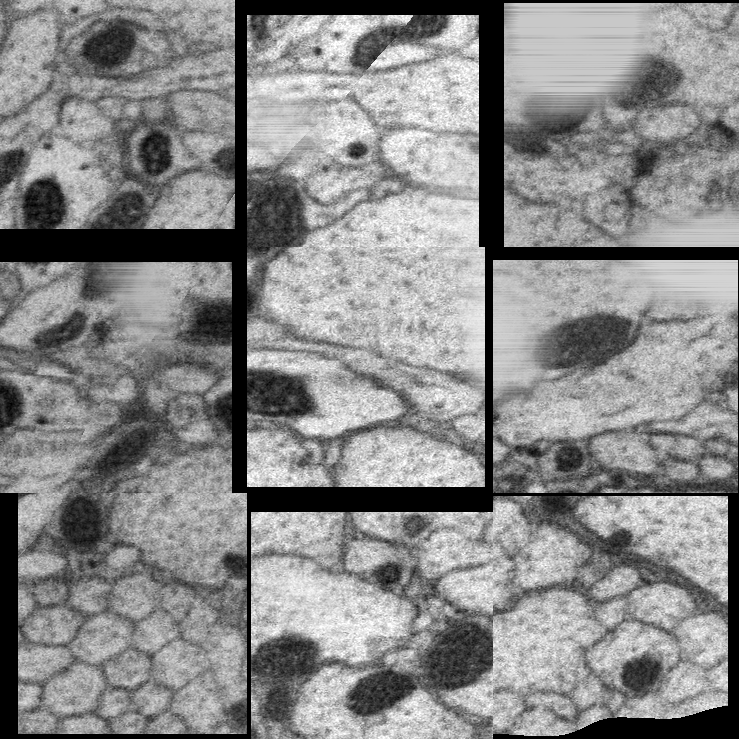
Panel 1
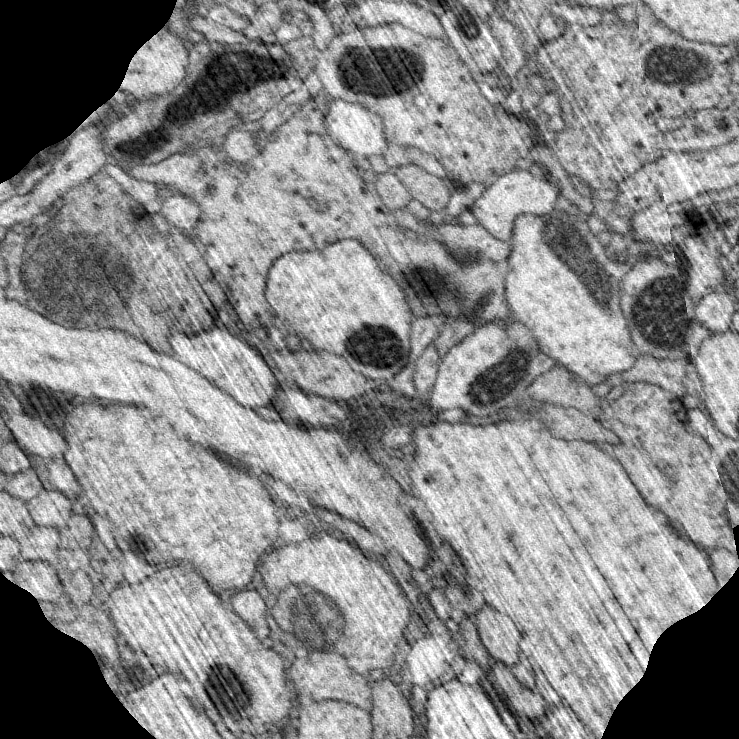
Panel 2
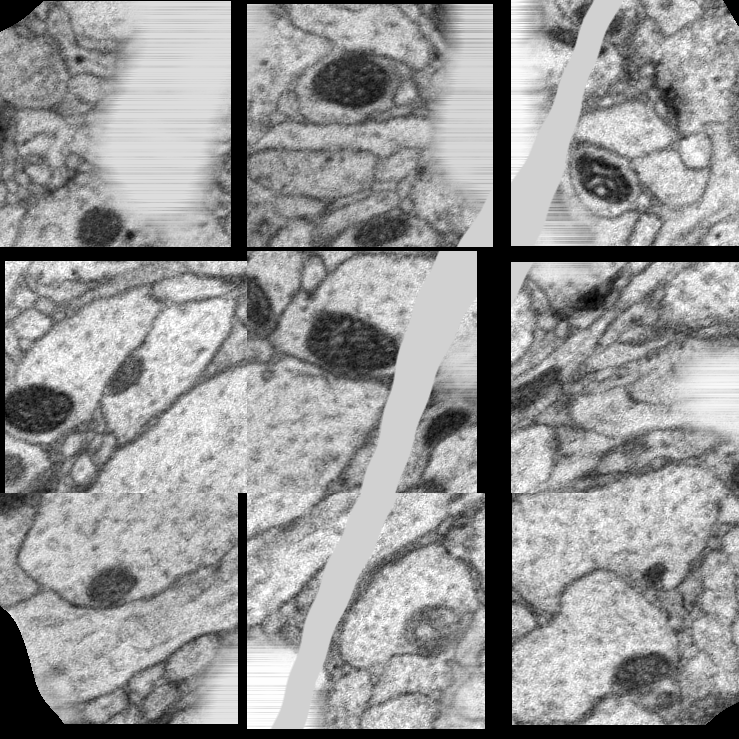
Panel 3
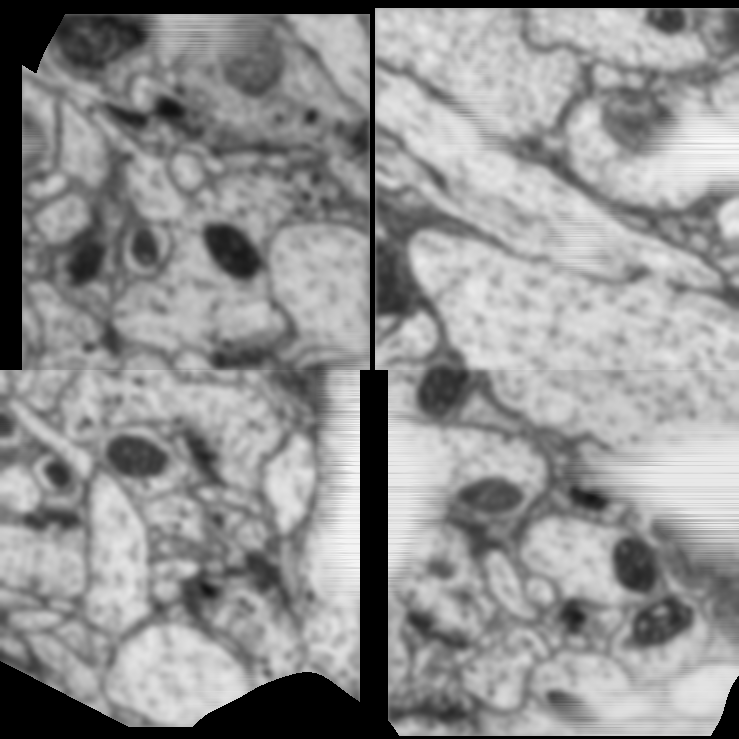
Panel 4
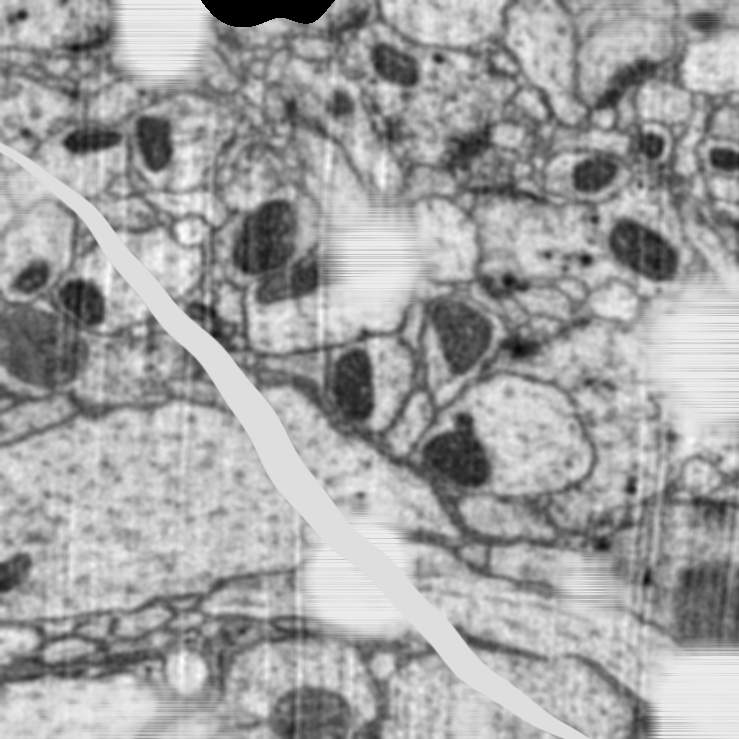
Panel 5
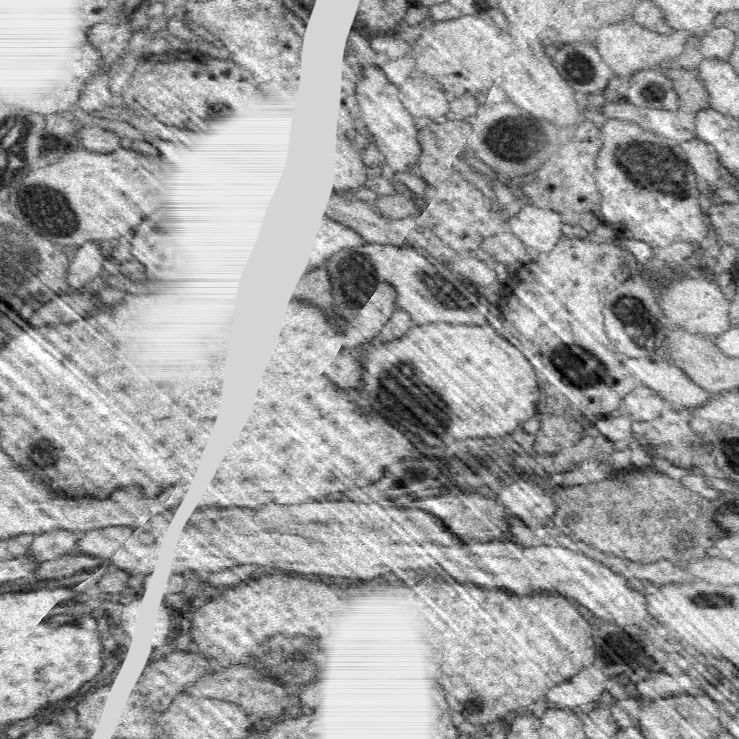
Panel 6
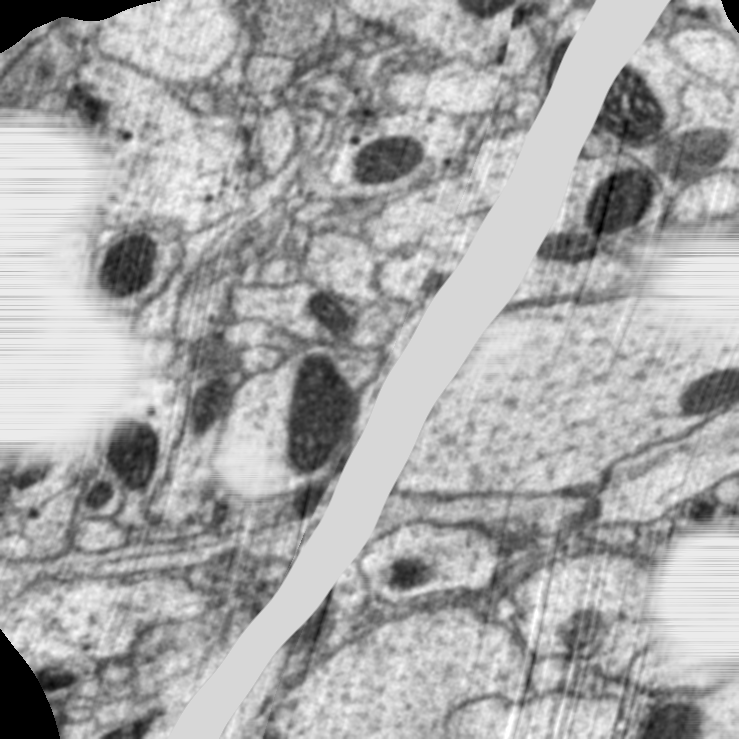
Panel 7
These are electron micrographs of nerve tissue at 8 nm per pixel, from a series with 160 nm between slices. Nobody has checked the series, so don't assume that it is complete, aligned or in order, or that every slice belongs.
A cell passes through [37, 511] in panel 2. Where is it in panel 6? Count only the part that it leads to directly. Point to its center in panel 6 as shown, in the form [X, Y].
[561, 728]

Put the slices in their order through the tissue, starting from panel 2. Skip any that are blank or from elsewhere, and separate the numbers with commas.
2, 5, 4, 6, 3, 7, 1

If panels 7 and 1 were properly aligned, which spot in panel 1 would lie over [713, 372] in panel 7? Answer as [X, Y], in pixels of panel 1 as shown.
[613, 319]

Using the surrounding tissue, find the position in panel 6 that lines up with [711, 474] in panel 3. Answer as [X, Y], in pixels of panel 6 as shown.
[592, 620]

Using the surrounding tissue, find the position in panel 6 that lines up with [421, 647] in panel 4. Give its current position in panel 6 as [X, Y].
[186, 42]

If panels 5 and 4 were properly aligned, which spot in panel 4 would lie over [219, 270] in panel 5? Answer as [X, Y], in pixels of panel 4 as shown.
[530, 538]

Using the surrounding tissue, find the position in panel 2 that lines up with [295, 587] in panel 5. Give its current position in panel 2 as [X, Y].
[409, 523]

